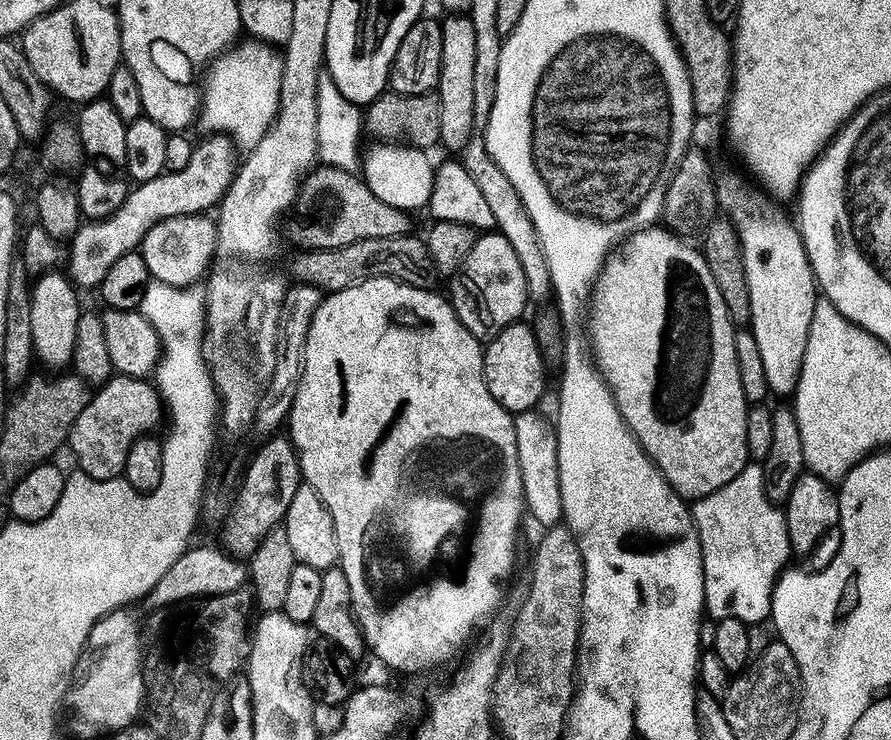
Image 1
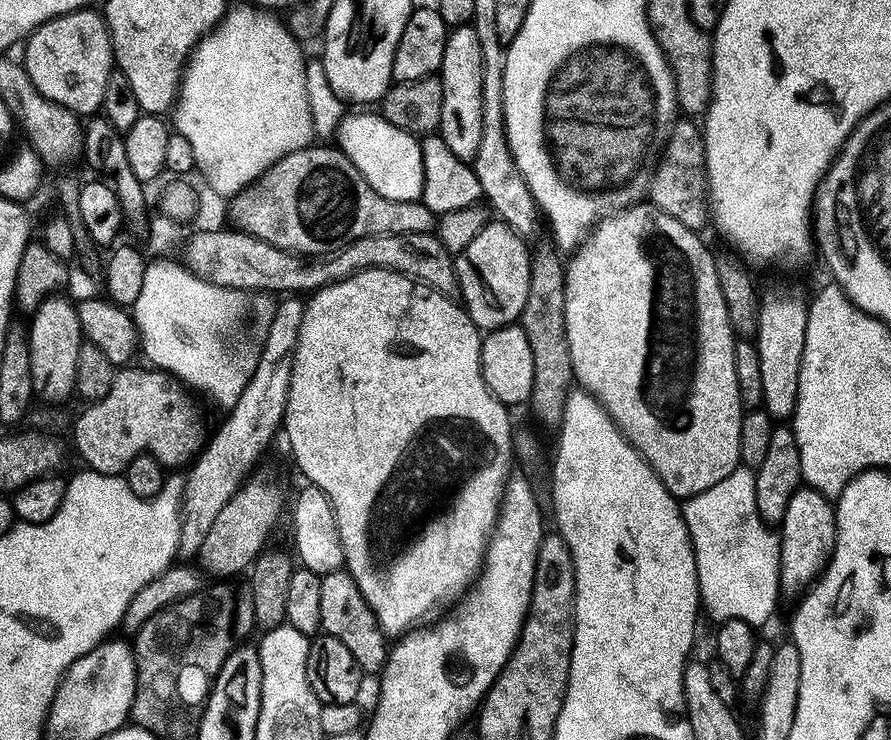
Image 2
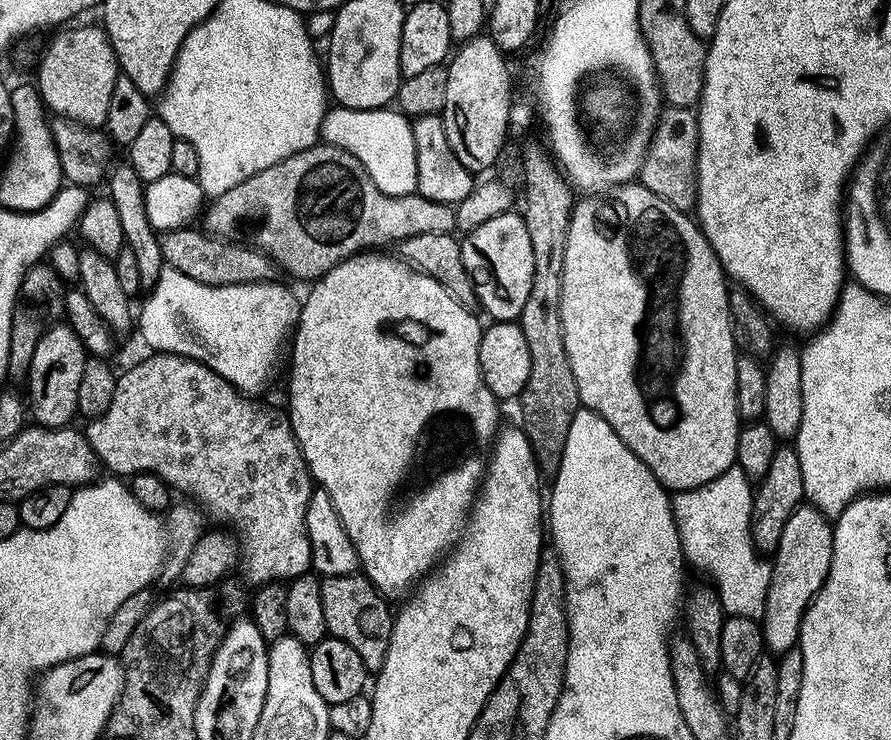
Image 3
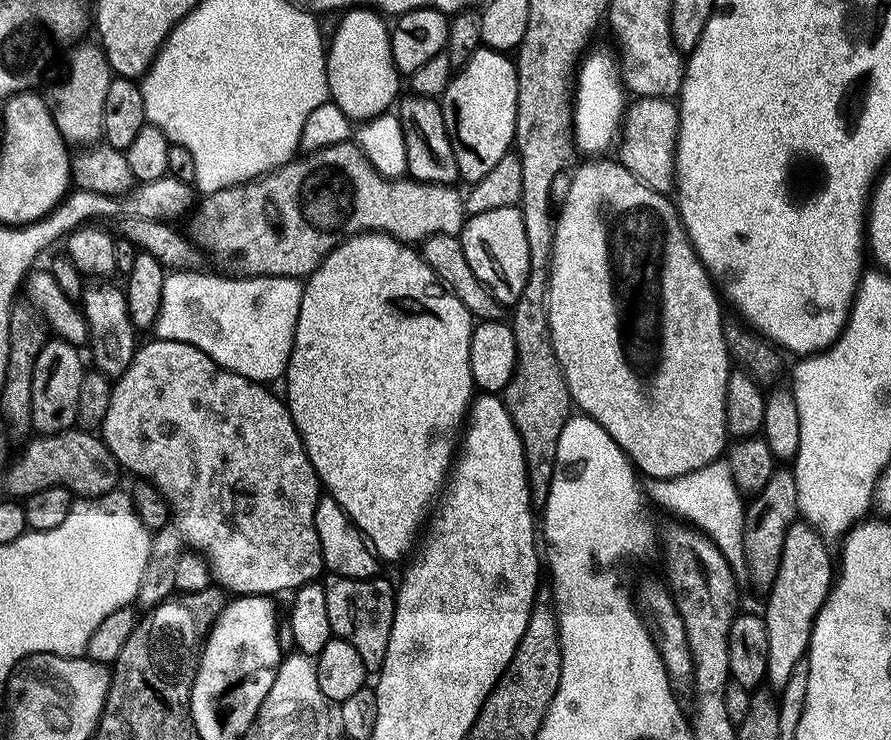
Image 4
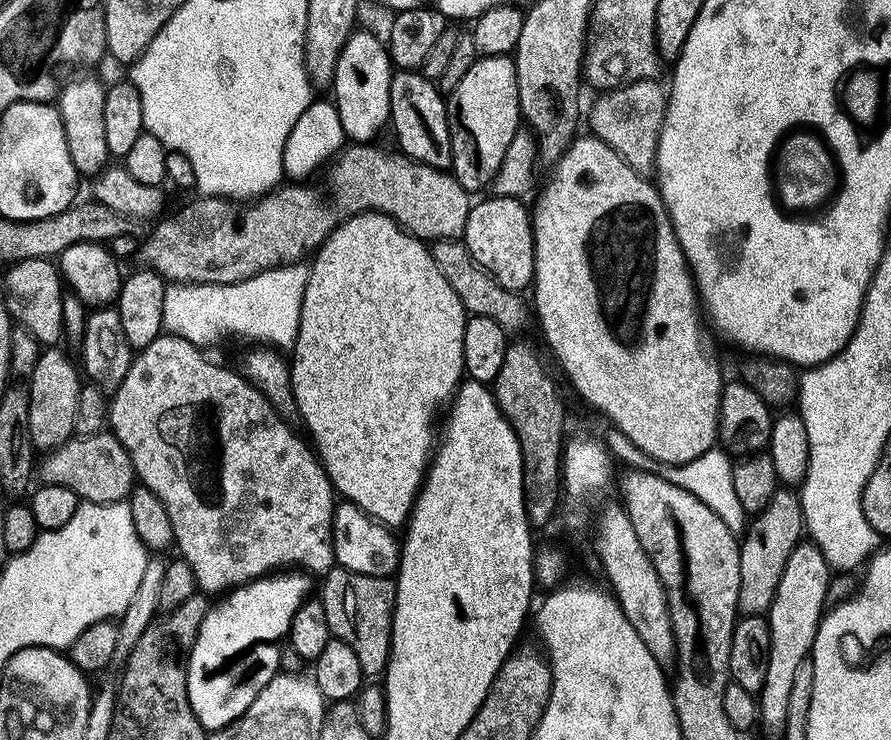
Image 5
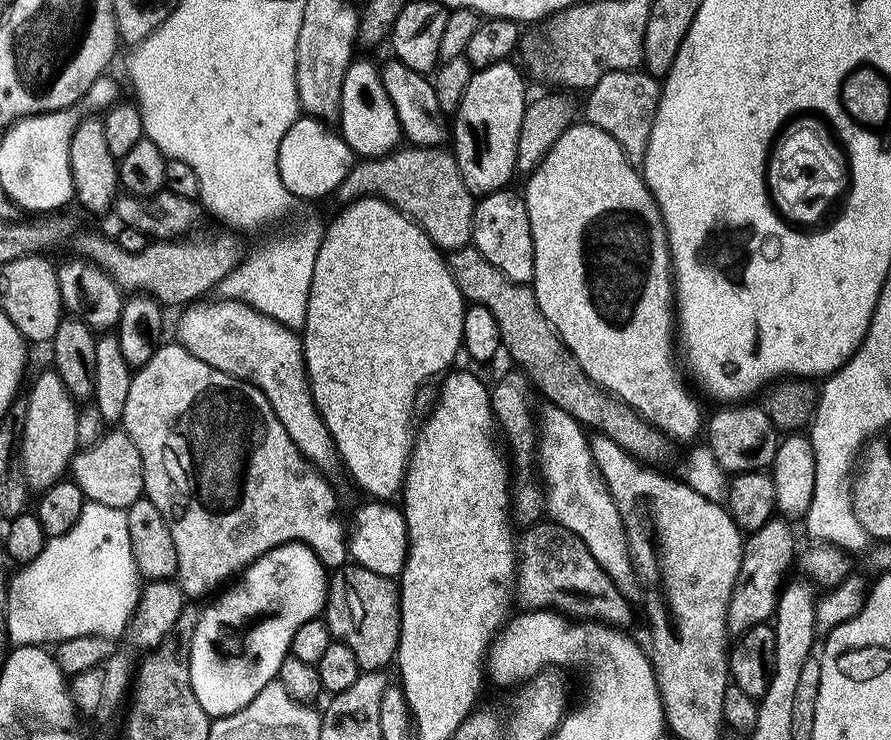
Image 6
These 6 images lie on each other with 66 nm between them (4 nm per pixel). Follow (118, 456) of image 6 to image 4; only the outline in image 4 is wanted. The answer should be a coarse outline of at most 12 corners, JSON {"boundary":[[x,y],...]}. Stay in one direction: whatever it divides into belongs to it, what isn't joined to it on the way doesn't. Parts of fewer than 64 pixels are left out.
{"boundary":[[88,430],[36,434],[3,470],[9,497],[113,491],[114,454]]}

